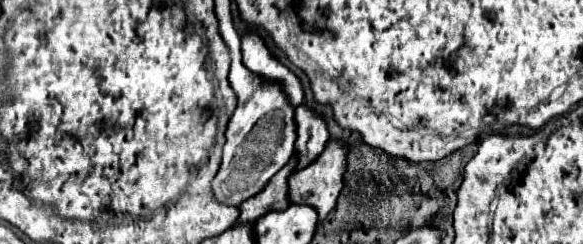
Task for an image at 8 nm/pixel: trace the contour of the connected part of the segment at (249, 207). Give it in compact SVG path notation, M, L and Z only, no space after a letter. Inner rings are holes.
M292 156L288 166L284 166L284 170L280 170L280 174L276 174L276 178L272 178L272 182L268 182L268 186L260 194L240 204L240 222L256 222L258 218L262 218L272 210L286 210L290 206L288 176L292 174L294 166L296 166L296 158Z

